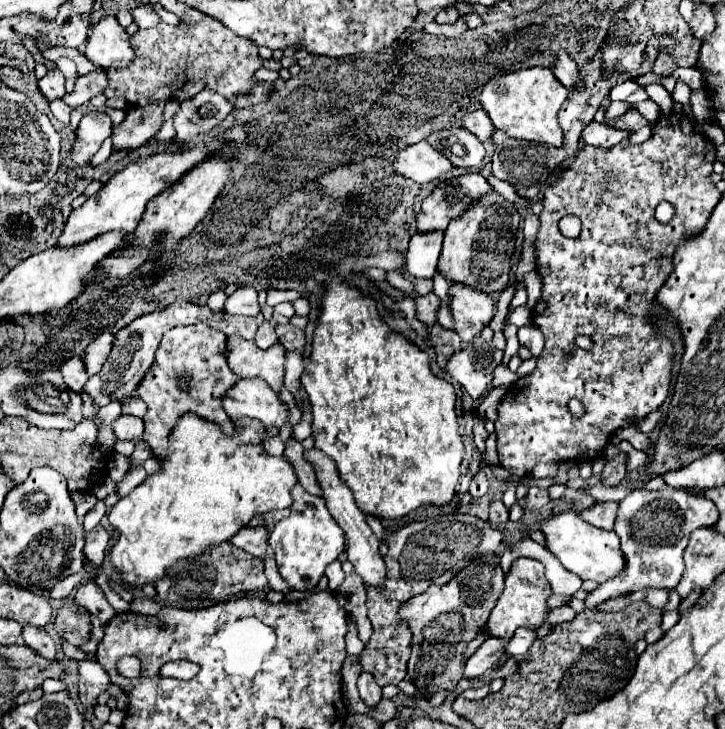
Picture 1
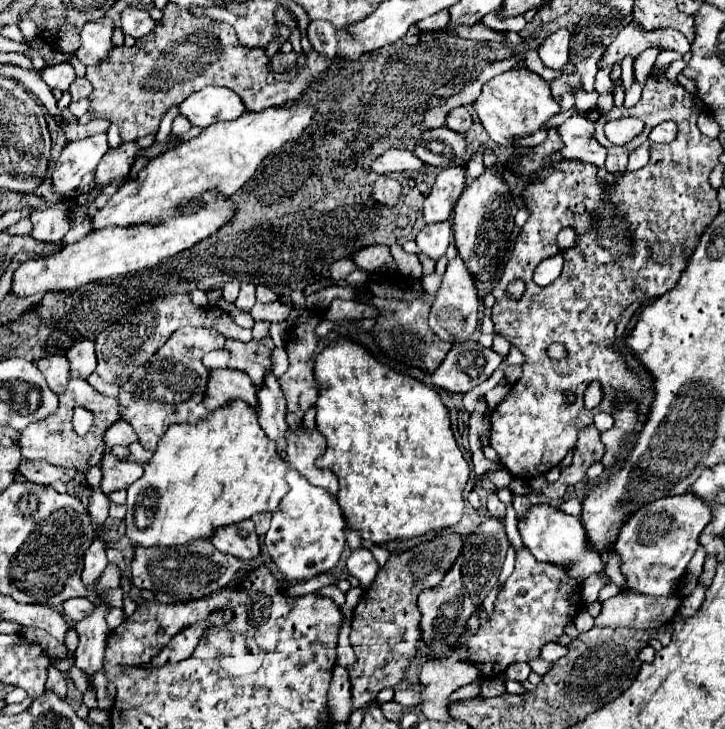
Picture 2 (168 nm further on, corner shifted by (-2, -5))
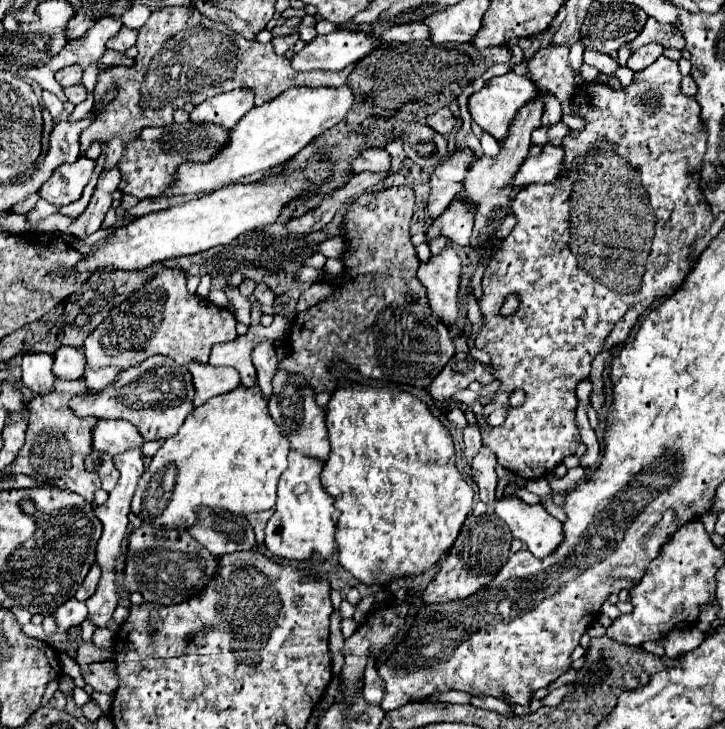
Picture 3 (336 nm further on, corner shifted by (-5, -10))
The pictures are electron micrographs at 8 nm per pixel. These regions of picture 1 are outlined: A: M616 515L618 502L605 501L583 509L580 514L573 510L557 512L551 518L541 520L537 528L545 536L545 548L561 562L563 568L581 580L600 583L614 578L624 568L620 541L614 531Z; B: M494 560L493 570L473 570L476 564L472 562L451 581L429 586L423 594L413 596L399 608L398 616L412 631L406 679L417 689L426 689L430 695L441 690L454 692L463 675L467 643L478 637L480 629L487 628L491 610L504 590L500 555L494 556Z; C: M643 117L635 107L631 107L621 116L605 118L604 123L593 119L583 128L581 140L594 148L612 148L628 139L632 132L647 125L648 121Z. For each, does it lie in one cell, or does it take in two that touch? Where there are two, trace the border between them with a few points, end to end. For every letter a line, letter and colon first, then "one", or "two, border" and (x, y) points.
A: two, border (580, 514), (579, 516), (582, 519), (591, 524), (613, 531)
B: one
C: two, border (603, 123), (616, 129), (632, 131)

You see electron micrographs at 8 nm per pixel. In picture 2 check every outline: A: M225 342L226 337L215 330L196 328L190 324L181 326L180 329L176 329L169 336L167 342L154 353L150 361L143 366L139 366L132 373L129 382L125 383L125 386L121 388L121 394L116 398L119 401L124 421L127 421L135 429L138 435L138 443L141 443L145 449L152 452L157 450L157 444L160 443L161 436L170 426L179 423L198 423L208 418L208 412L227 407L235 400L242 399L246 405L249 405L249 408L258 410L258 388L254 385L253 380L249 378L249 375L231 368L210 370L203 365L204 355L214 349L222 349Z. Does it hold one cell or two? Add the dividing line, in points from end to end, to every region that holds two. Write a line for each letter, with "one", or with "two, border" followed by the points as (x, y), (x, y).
A: two, border (211, 370), (203, 398), (204, 407), (208, 411)

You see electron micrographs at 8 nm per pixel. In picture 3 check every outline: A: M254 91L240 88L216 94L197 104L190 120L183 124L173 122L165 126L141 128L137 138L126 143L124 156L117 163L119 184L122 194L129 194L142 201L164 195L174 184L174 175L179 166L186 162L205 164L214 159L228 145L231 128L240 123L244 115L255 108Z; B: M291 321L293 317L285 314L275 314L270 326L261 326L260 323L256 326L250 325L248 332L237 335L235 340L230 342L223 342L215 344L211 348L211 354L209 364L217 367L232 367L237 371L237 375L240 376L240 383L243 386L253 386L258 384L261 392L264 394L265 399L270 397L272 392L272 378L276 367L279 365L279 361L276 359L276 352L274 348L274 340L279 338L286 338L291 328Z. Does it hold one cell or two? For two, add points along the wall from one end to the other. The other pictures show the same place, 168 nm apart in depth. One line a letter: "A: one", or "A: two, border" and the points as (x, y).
A: two, border (189, 120), (195, 122), (214, 121), (230, 129)
B: two, border (273, 341), (270, 339), (261, 340), (250, 352), (256, 383)

